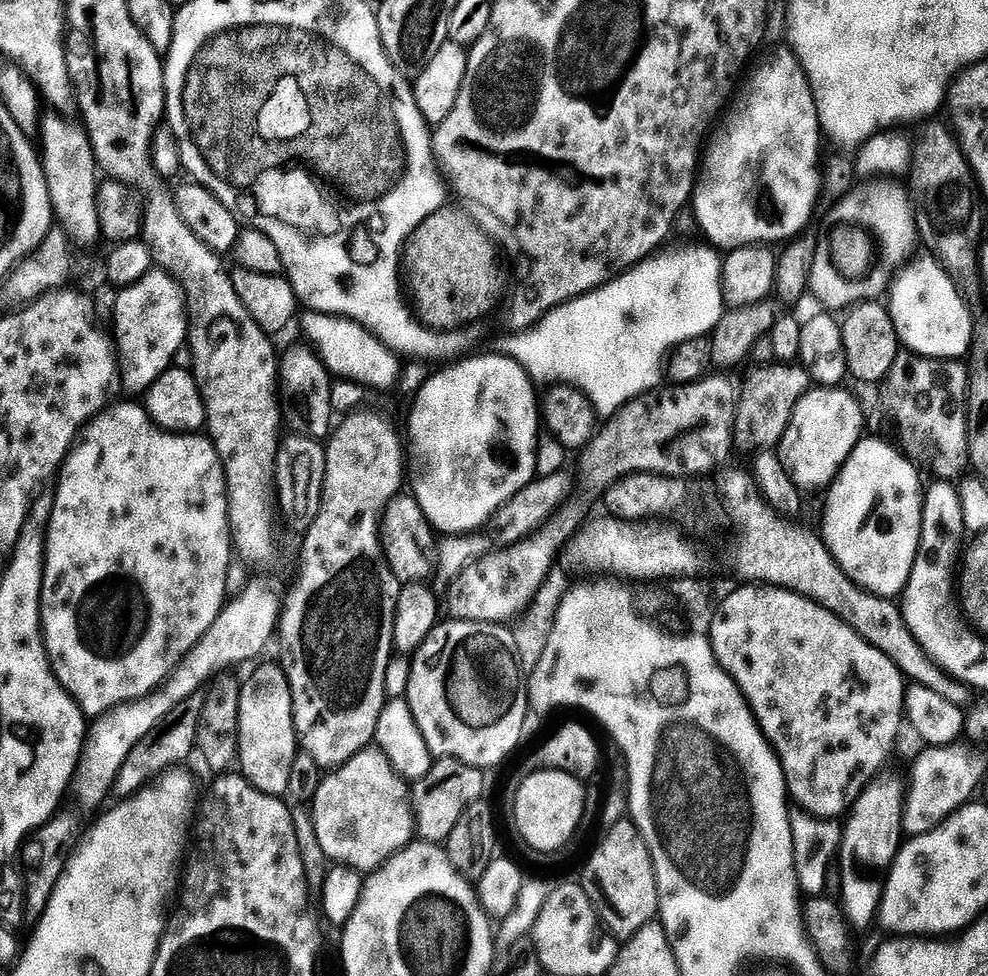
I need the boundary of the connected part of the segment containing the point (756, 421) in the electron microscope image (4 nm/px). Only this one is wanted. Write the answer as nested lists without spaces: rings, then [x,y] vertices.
[[[771,362],[772,364],[768,364],[765,368],[756,368],[752,373],[748,376],[748,381],[743,381],[742,391],[740,394],[740,405],[738,406],[738,410],[736,411],[736,435],[734,437],[734,444],[737,449],[746,448],[750,450],[750,452],[755,450],[764,450],[769,446],[779,445],[780,439],[784,437],[786,434],[786,426],[790,426],[790,414],[794,414],[794,406],[798,406],[798,402],[806,395],[808,389],[810,387],[810,377],[808,374],[807,368],[804,367],[803,364],[799,362]]]

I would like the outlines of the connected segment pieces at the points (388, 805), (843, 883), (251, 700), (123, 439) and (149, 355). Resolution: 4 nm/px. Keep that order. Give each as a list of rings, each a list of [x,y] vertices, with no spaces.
[[[375,746],[362,749],[321,779],[310,809],[318,841],[329,861],[368,874],[414,840],[410,788]]]
[[[874,782],[856,799],[845,815],[836,859],[836,868],[840,870],[838,904],[843,919],[858,930],[875,923],[881,891],[877,889],[877,884],[875,886],[866,877],[857,874],[856,870],[891,866],[902,845],[902,807],[903,801],[896,800],[890,789],[880,785],[880,782]]]
[[[279,663],[259,664],[249,674],[248,681],[239,685],[238,768],[259,792],[283,797],[290,786],[291,763],[298,751],[290,682]]]
[[[143,403],[115,404],[105,408],[88,422],[78,443],[68,453],[59,470],[55,481],[56,496],[51,497],[52,513],[48,523],[40,599],[40,625],[44,628],[44,644],[48,647],[54,674],[88,718],[105,716],[111,708],[142,698],[167,680],[176,665],[187,657],[188,652],[204,637],[206,630],[210,630],[210,626],[224,609],[230,592],[227,568],[234,557],[232,534],[228,527],[227,478],[224,476],[224,464],[211,439],[204,434],[164,431],[148,417],[147,407]]]
[[[155,275],[143,276],[137,284],[131,284],[127,290],[119,293],[116,300],[116,332],[114,328],[114,340],[118,345],[118,356],[122,361],[122,388],[128,392],[147,393],[149,386],[165,372],[167,368],[173,367],[172,355],[185,343],[189,321],[168,320],[168,311],[171,308],[183,309],[186,304],[186,297],[179,283],[156,284]]]

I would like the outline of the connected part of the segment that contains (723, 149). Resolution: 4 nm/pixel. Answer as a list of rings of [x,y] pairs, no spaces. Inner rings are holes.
[[[783,46],[777,52],[772,52],[752,72],[752,77],[740,88],[740,93],[732,100],[732,105],[723,113],[722,119],[715,125],[716,137],[707,141],[702,152],[702,163],[698,168],[696,186],[690,201],[691,211],[696,211],[696,220],[700,223],[702,231],[708,235],[707,243],[720,250],[745,248],[747,244],[759,244],[761,246],[775,245],[775,240],[788,242],[798,236],[804,229],[804,223],[812,216],[812,207],[818,202],[818,193],[821,191],[821,169],[816,169],[816,163],[820,160],[820,140],[822,141],[822,129],[820,127],[820,115],[816,109],[816,99],[808,85],[808,75],[802,70],[802,66],[796,60],[791,47]]]

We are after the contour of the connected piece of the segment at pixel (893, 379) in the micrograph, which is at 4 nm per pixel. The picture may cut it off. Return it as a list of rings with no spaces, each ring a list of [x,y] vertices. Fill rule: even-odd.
[[[901,351],[887,376],[879,385],[880,404],[896,427],[898,447],[913,464],[933,472],[940,482],[956,482],[969,467],[968,446],[968,366],[963,359],[935,360],[932,356],[918,356],[914,352]]]

